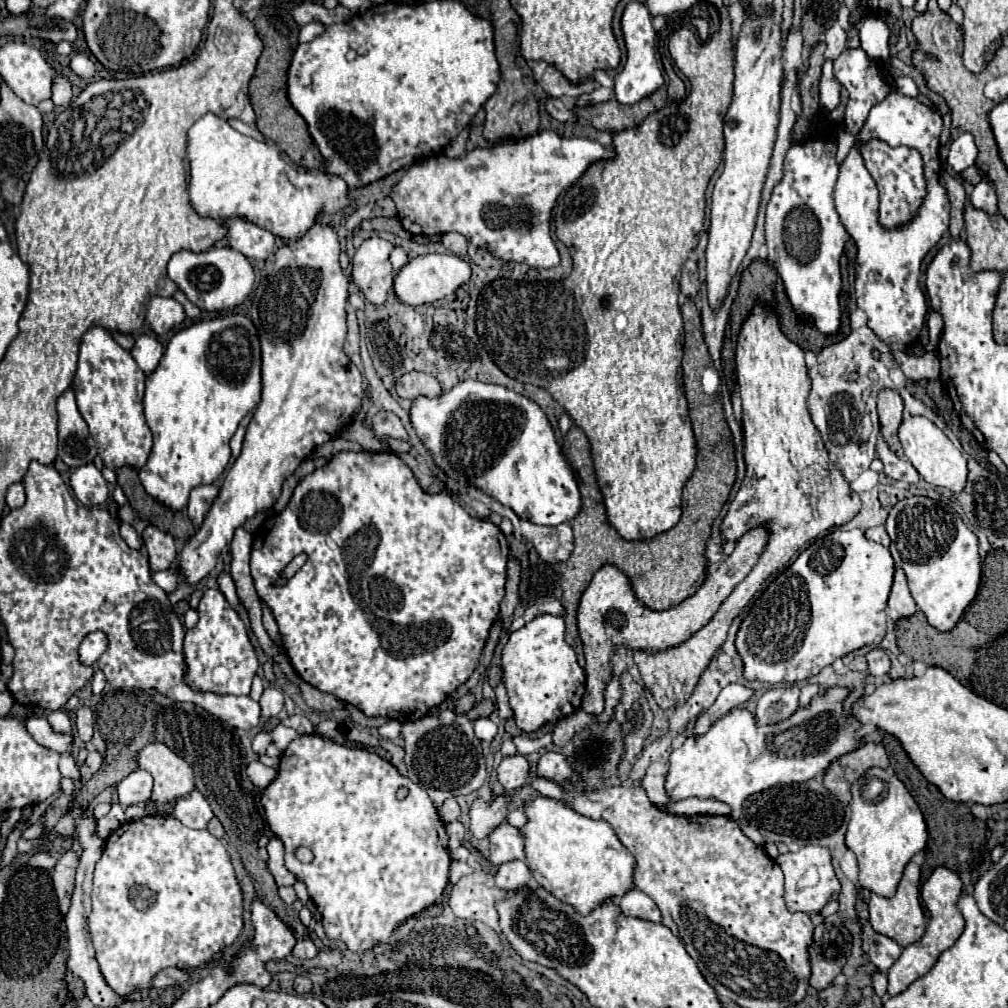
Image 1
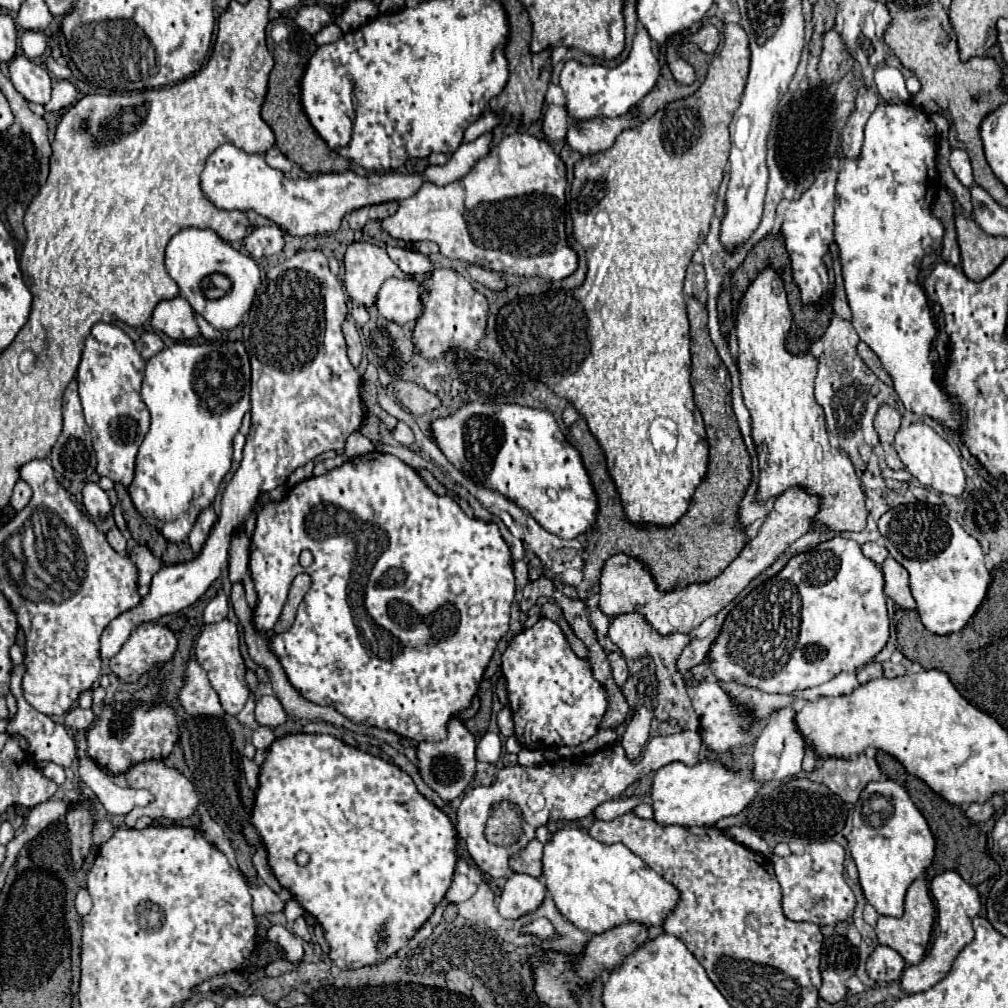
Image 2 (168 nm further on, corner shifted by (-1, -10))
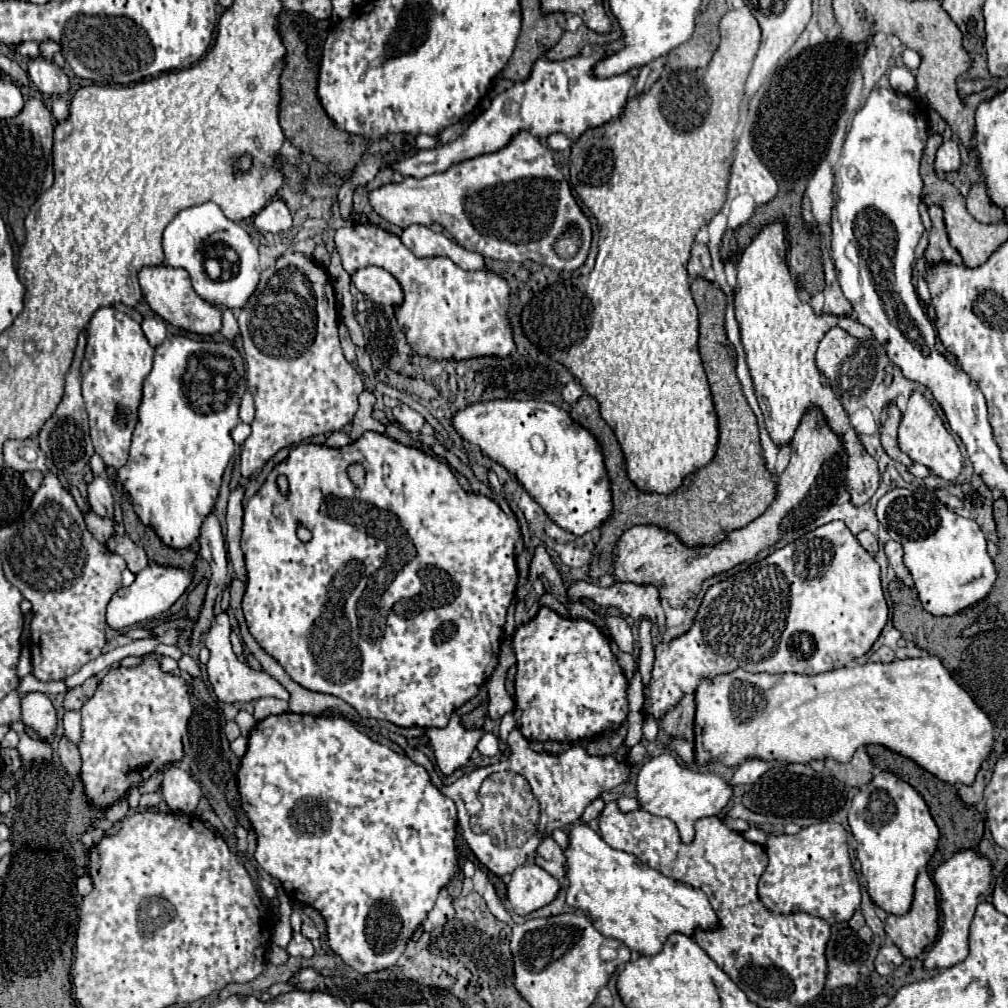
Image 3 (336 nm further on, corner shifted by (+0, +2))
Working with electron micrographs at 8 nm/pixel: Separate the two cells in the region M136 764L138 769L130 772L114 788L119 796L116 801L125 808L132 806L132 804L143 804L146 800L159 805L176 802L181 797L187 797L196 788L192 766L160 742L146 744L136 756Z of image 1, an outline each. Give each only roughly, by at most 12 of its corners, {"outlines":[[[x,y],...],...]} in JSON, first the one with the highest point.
{"outlines":[[[160,742],[136,764],[153,778],[148,800],[176,802],[196,788],[192,766]],[[135,769],[115,785],[123,807],[151,797],[153,778]]]}

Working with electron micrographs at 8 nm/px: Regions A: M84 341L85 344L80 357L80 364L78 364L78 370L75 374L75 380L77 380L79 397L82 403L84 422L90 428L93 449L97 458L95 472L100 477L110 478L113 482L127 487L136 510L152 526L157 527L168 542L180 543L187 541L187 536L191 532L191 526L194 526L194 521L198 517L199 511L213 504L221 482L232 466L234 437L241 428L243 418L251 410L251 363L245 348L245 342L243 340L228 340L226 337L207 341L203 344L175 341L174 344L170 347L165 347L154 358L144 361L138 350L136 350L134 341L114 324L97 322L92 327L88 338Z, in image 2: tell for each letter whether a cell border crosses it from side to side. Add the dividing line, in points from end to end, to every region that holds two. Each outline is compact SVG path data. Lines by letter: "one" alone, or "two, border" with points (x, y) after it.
A: two, border (146, 361), (142, 371), (140, 398), (150, 420), (135, 456), (134, 474), (129, 487)

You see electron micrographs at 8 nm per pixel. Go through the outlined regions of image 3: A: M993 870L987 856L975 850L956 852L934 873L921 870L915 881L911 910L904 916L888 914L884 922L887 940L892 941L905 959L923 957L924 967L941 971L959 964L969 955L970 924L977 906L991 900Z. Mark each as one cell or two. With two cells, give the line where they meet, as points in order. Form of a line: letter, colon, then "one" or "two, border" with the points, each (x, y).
A: two, border (931, 874), (937, 891), (940, 922), (937, 937), (923, 953), (923, 956)

